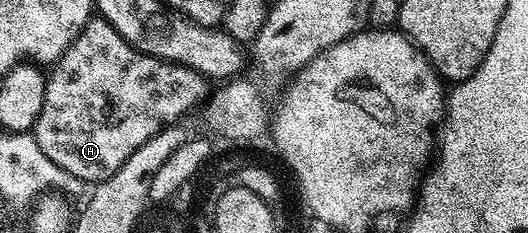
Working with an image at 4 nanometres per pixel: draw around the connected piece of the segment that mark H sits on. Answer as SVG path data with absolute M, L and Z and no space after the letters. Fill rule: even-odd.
M100 16L90 19L81 35L50 70L53 71L48 71L45 79L43 108L31 133L48 159L85 184L102 182L119 172L127 156L131 156L139 144L147 144L147 140L165 126L180 123L184 119L181 117L207 94L207 82L202 75L186 66L178 66L176 62L162 62L150 54L140 54L119 36L119 32L115 32L107 19Z

